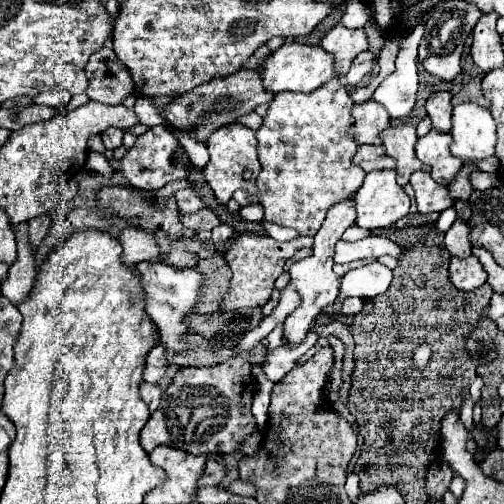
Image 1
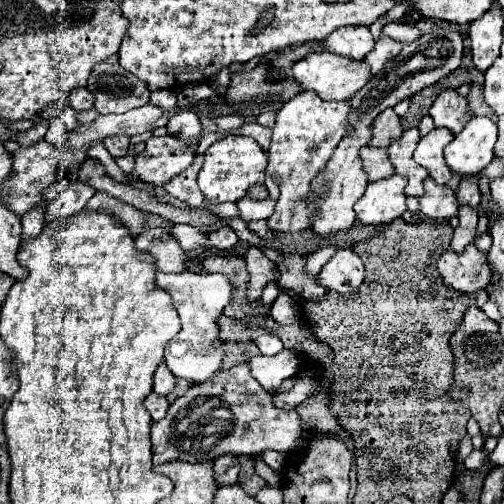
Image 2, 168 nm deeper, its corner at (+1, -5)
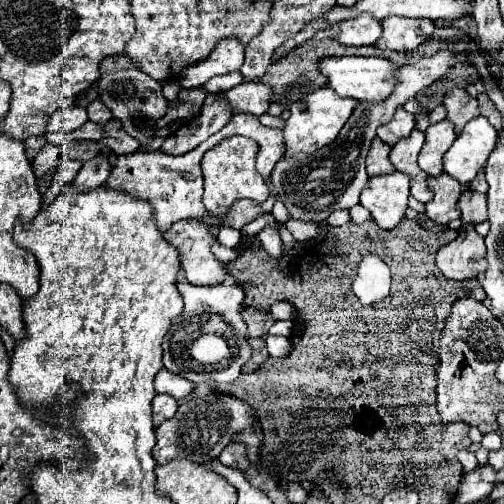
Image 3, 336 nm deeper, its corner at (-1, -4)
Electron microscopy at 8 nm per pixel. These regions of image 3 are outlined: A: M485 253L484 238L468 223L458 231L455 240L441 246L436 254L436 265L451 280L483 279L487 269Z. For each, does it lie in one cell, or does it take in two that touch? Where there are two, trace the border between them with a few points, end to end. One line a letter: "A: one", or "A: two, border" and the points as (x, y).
A: one

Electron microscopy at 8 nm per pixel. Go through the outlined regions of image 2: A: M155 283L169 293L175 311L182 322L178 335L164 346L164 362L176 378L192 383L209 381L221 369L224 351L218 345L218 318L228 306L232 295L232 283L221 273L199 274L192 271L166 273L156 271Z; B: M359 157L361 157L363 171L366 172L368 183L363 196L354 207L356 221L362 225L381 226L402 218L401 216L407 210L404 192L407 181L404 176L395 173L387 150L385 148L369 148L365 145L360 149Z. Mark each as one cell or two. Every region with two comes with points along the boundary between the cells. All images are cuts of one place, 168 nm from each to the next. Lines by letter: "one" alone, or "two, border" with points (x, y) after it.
A: one
B: two, border (395, 173), (388, 177), (368, 182)

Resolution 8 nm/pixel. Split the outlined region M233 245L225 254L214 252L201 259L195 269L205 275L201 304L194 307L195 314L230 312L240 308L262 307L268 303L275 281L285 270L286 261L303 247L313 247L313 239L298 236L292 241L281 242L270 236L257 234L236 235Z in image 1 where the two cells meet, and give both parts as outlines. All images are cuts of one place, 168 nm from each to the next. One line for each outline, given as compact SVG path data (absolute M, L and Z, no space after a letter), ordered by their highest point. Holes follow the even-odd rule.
M257 234L236 235L233 245L225 253L225 259L233 273L229 293L225 295L221 305L221 312L230 312L240 308L262 307L268 303L275 287L275 281L285 270L286 261L303 247L313 247L313 239L298 236L292 241L281 242L270 236Z
M214 252L210 257L201 259L195 268L205 275L205 286L202 291L201 304L194 307L195 314L221 312L225 295L229 293L233 276L225 254Z

